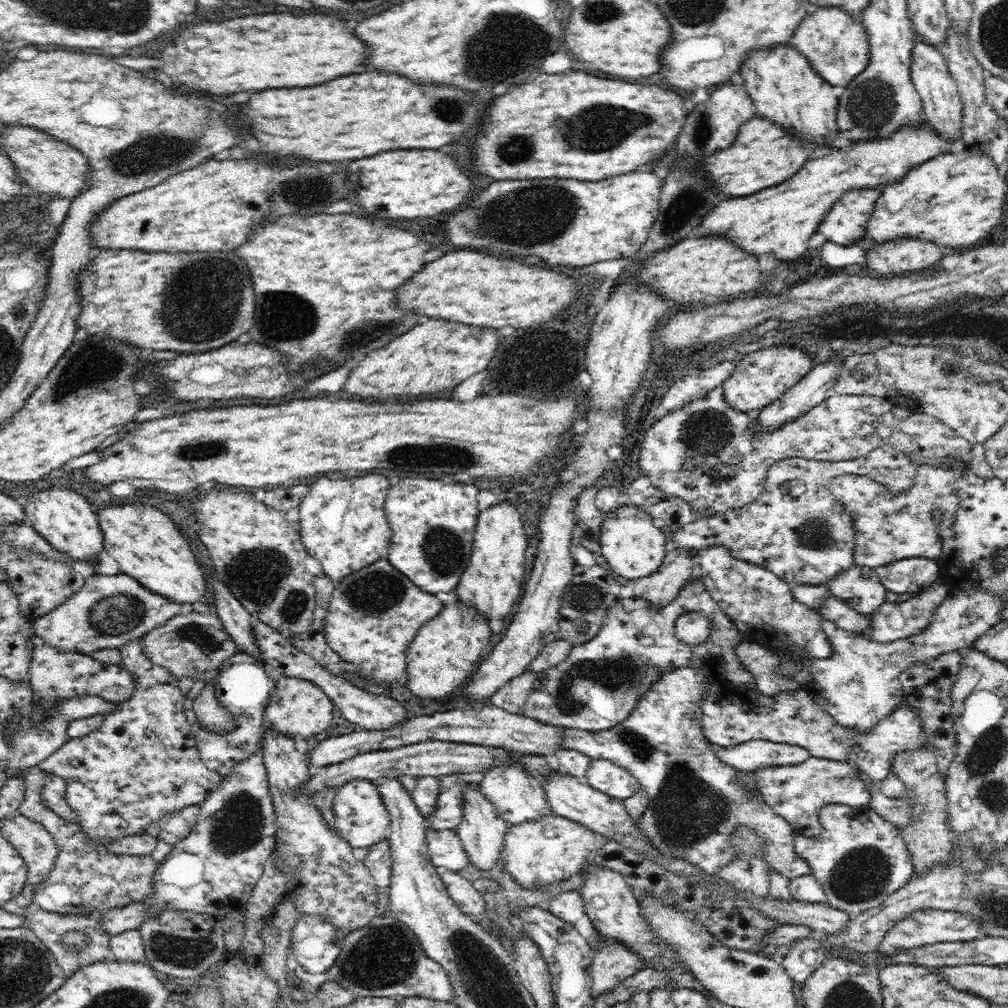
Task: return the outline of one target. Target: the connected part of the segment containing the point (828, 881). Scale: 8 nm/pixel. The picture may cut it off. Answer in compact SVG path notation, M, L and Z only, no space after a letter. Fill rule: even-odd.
M830 803L819 810L821 830L818 838L808 838L797 835L795 839L796 854L806 860L811 873L823 886L827 902L832 908L848 913L854 919L865 911L880 906L883 900L910 880L914 873L913 862L904 842L901 828L884 820L869 805L862 807L850 806L842 803Z

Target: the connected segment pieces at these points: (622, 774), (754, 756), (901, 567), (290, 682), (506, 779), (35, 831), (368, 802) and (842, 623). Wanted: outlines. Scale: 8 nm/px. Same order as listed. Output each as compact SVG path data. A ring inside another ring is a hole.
M591 759L588 767L589 786L621 801L640 790L640 784L625 768L606 759Z
M748 740L735 747L711 743L711 747L723 763L744 773L754 773L760 768L800 764L811 757L808 749L769 740Z
M925 557L896 560L896 564L885 564L875 569L881 583L896 594L912 592L917 595L940 580L938 563Z
M282 675L276 680L275 689L270 695L263 730L275 730L275 732L282 732L290 737L300 734L302 738L308 739L314 734L320 734L330 726L335 710L337 709L332 699L314 682Z
M506 761L487 771L484 772L484 778L478 786L481 793L484 793L489 802L494 804L494 808L506 822L517 825L524 821L538 820L540 817L553 814L547 801L545 788L532 777L530 772L524 769L522 763Z
M18 809L1 819L1 831L4 838L16 848L26 865L28 865L28 876L22 892L3 906L4 910L21 917L24 916L24 910L28 908L28 904L33 903L36 884L44 882L53 869L58 856L58 849L53 836L46 830L46 827L39 822L30 820L27 816L20 813Z
M356 779L340 786L333 800L335 828L352 848L371 847L387 838L390 824L390 813L382 802L377 786L370 780Z
M828 595L821 604L818 613L826 620L836 623L840 628L854 631L863 635L869 627L870 614L859 613L850 608L845 600L840 600L834 595Z

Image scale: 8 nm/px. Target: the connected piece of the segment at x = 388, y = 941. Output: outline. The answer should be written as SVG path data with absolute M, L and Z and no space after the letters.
M392 914L376 917L358 930L346 932L334 964L325 972L326 981L336 982L357 998L423 996L450 1001L453 988L447 972L425 953L414 931Z

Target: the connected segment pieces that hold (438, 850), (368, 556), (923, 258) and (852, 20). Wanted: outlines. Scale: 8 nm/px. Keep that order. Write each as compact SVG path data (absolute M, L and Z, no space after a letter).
M427 825L427 849L435 867L458 871L470 864L470 859L454 829L434 830Z
M368 474L364 478L344 478L344 480L330 480L320 478L312 484L310 492L304 496L300 503L300 536L306 546L306 550L320 560L324 575L335 584L344 576L366 568L368 564L374 564L380 558L388 558L388 546L390 546L390 526L384 516L384 500L388 494L390 482L386 476L380 474Z
M890 240L876 244L868 252L868 266L876 276L904 274L912 270L924 270L942 258L938 245L926 240Z
M818 7L814 14L802 20L790 44L798 52L808 56L812 68L816 68L816 72L832 86L848 86L849 82L866 68L870 60L870 43L862 17L848 15L848 12L840 7Z

